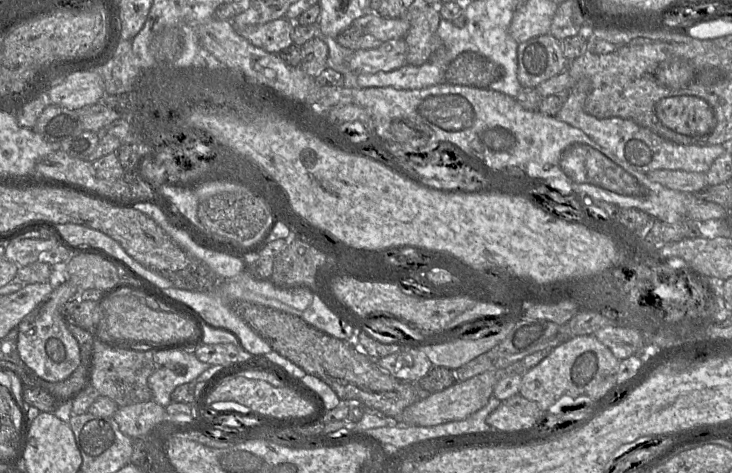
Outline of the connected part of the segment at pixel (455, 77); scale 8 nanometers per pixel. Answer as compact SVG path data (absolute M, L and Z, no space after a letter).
M464 51L449 63L444 80L454 85L488 88L502 76L499 64L479 53Z

